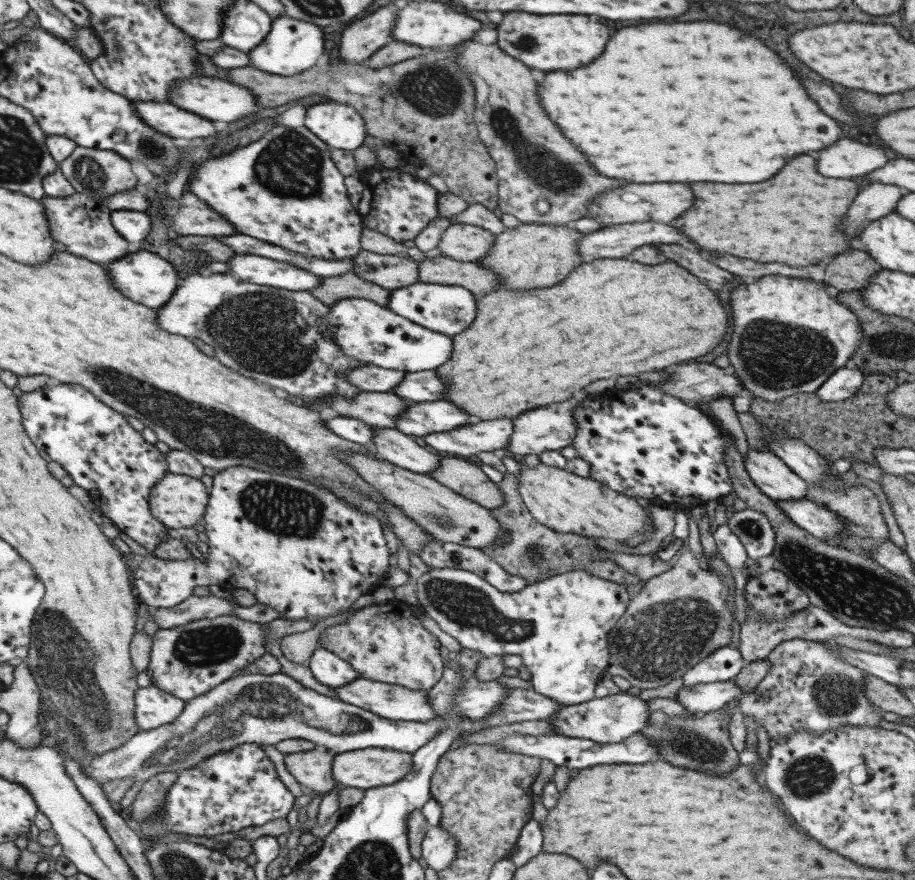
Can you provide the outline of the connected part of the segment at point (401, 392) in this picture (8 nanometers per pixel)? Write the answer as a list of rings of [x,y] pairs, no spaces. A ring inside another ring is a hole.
[[[406,372],[392,392],[414,403],[437,401],[444,396],[444,382],[436,372]]]

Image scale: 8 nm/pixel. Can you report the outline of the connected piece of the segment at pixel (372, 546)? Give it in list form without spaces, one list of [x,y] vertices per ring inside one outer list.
[[[247,466],[218,471],[209,490],[202,524],[208,538],[208,554],[203,554],[204,562],[193,556],[192,559],[168,562],[148,556],[144,562],[134,564],[132,584],[139,602],[149,608],[172,608],[193,596],[197,586],[216,585],[225,591],[244,588],[256,596],[258,603],[278,611],[281,618],[315,621],[315,618],[339,614],[360,596],[379,587],[390,567],[390,550],[376,518],[339,499],[331,490],[292,476]]]

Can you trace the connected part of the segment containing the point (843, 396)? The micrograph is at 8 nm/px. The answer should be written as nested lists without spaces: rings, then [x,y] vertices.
[[[842,367],[829,375],[826,382],[814,392],[817,400],[825,402],[840,402],[854,396],[862,386],[866,376],[858,368]]]

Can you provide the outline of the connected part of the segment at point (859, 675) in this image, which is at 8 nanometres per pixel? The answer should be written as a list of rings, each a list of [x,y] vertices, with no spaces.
[[[801,638],[782,641],[766,659],[770,663],[768,674],[756,690],[740,696],[737,710],[744,716],[752,716],[757,725],[762,724],[772,742],[802,730],[822,734],[848,725],[880,727],[881,709],[863,691],[868,674],[844,662],[840,647],[836,643]]]

